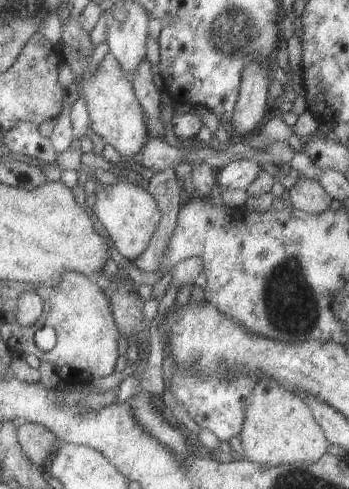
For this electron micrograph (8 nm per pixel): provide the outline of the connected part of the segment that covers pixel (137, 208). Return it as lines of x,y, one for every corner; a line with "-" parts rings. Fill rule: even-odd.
127,182
111,185
103,183
103,186
90,198
90,205
106,228
113,246
122,256
130,260
135,260
145,252
157,230
157,224
161,222
159,204
155,202
153,196
147,192
147,189

